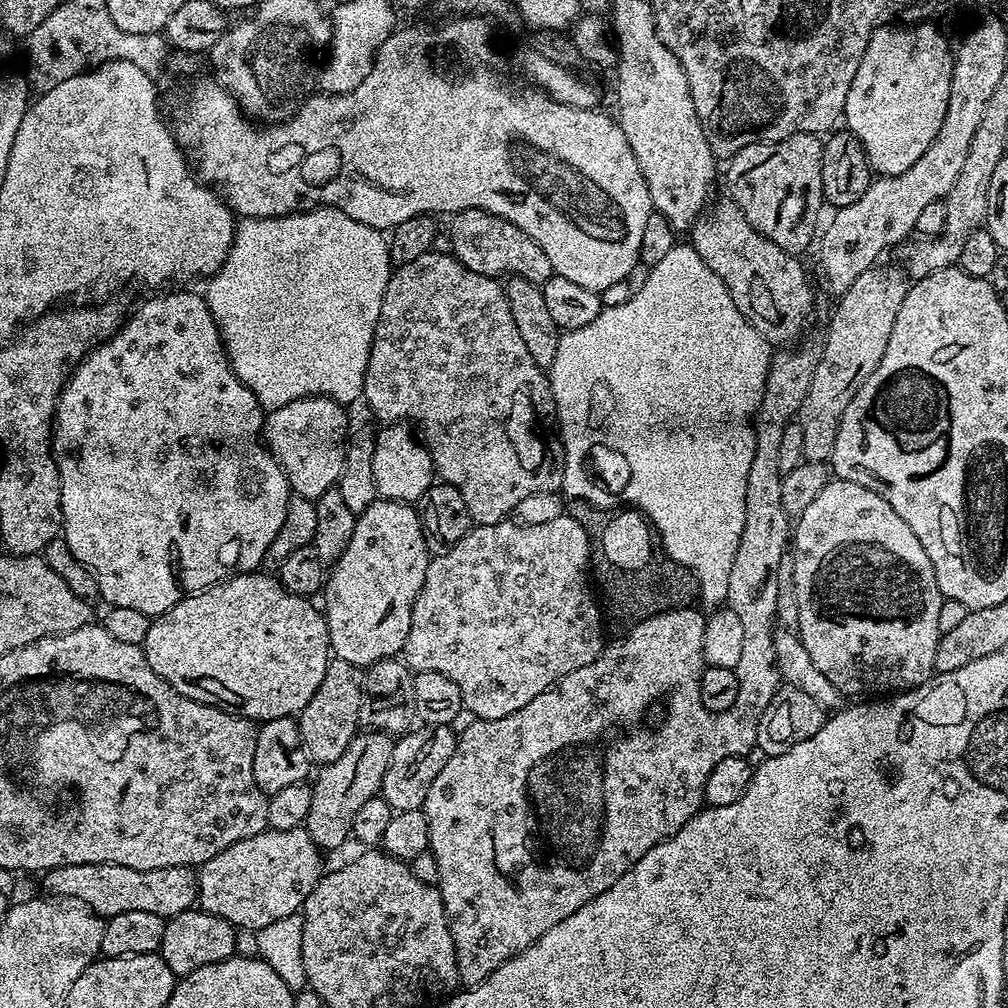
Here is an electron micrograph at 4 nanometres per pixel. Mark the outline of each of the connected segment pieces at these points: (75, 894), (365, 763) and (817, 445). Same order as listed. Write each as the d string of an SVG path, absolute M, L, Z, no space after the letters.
M79 864L51 868L43 873L44 888L49 897L79 900L97 916L117 916L126 910L146 910L171 918L189 911L198 900L198 876L193 869L170 866L158 870L130 870L117 864Z
M364 732L352 739L346 746L346 754L335 760L333 764L323 765L319 769L316 780L312 784L310 798L310 814L307 830L310 838L322 850L340 848L350 840L354 816L365 803L378 796L386 774L386 766L390 766L392 757L393 737L384 732Z
M883 264L867 268L865 272L858 274L858 278L854 278L854 286L850 286L850 290L839 293L837 300L840 301L832 312L828 333L822 339L820 361L812 375L810 390L806 390L806 402L802 402L798 413L805 461L831 461L834 438L838 438L838 426L842 422L842 414L846 414L846 406L850 406L850 398L858 394L862 382L866 382L866 378L874 374L878 362L882 362L882 354L886 354L886 342L890 342L890 330L894 330L894 318L898 310L902 310L902 298L906 298L910 280L903 267L891 268L890 265Z

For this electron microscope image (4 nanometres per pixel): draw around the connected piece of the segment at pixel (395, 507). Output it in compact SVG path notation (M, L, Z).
M377 498L368 509L357 515L356 525L354 526L354 535L350 537L350 546L346 546L346 550L339 556L335 564L331 565L330 575L327 577L326 583L322 589L322 597L324 596L322 611L324 619L328 621L328 642L331 655L335 657L335 659L345 660L363 670L374 662L378 662L379 660L390 660L397 654L403 653L406 634L410 634L412 607L418 598L418 594L422 590L422 582L426 578L429 559L428 538L424 534L424 525L421 521L419 511L417 511L411 503L403 500Z

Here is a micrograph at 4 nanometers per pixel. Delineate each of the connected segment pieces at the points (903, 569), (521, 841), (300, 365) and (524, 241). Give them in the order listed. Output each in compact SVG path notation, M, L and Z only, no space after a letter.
M829 479L825 488L819 491L817 498L806 507L794 524L794 547L791 549L794 558L794 582L791 587L796 591L796 624L802 646L806 646L806 654L814 661L814 666L826 674L830 682L848 698L860 698L863 692L880 692L876 694L899 694L907 692L932 679L936 672L934 654L938 650L938 642L942 633L938 630L938 610L942 610L944 597L938 590L938 582L934 578L934 566L930 566L930 558L926 558L926 550L922 550L922 542L914 538L914 530L894 514L894 510L866 486L858 486L854 482Z
M692 610L671 611L670 615L650 620L643 627L636 629L629 641L612 648L605 660L595 660L590 662L590 666L582 666L582 670L566 674L556 685L538 694L538 698L526 702L522 710L514 710L514 714L506 714L506 718L473 719L472 725L464 733L459 733L450 762L446 762L446 766L442 766L438 773L438 778L430 782L423 812L429 824L428 847L434 858L438 858L438 887L448 915L448 929L454 938L461 985L481 984L486 977L494 974L494 970L498 970L498 966L538 942L538 938L542 938L546 930L558 926L562 918L570 918L574 910L582 910L586 902L610 890L610 886L614 886L614 882L618 882L618 878L622 878L622 874L626 874L626 870L630 870L634 862L638 862L638 858L646 854L646 850L682 830L682 826L686 826L686 822L690 822L690 818L694 818L696 813L705 807L704 791L706 778L710 778L710 770L714 770L714 766L718 766L722 758L744 757L755 746L762 713L766 711L766 706L770 706L770 698L774 698L774 694L782 686L780 671L776 665L774 638L771 636L766 640L764 630L764 646L752 650L754 656L750 656L750 662L740 658L735 669L738 698L734 698L734 706L730 706L730 710L725 712L708 712L700 701L700 675L706 667L704 623L701 622L700 615Z
M311 208L309 212L296 212L292 216L244 218L237 223L236 237L232 240L232 248L228 252L226 262L216 271L215 276L207 281L206 299L210 314L224 340L224 348L228 351L228 361L232 364L234 374L251 390L254 398L258 398L261 408L281 408L307 396L328 396L342 405L351 406L355 400L359 401L363 397L374 330L378 326L388 279L394 271L388 253L389 243L389 237L381 229L362 226L362 222L354 222L350 214L342 214L342 210L337 208Z
M462 210L451 217L452 225L446 229L446 235L452 240L451 255L455 256L458 263L474 270L474 274L503 277L503 272L508 272L509 277L521 276L532 284L541 286L554 274L550 266L550 258L526 234L526 230L518 230L514 222L506 222L506 218L498 218L482 210Z

